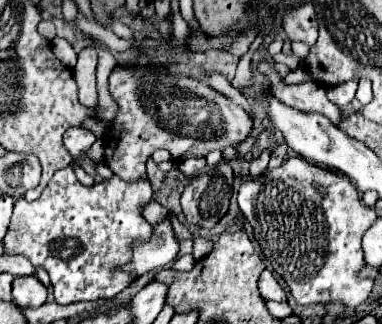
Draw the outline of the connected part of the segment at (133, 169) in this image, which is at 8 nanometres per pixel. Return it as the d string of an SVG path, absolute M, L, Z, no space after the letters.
M145 60L129 70L115 68L109 78L109 90L119 104L119 112L103 142L105 162L123 180L147 178L145 162L159 148L169 150L175 162L201 158L211 150L241 144L253 128L253 120L241 106L205 82L161 72L145 64Z

